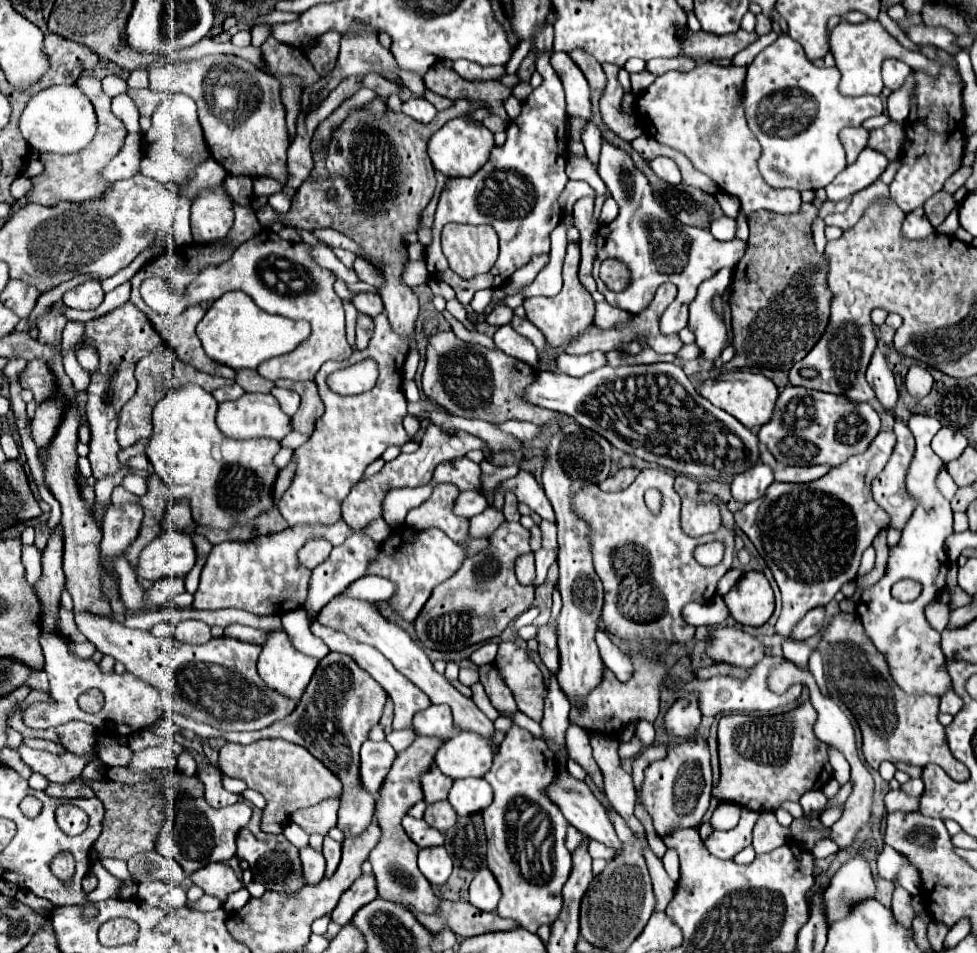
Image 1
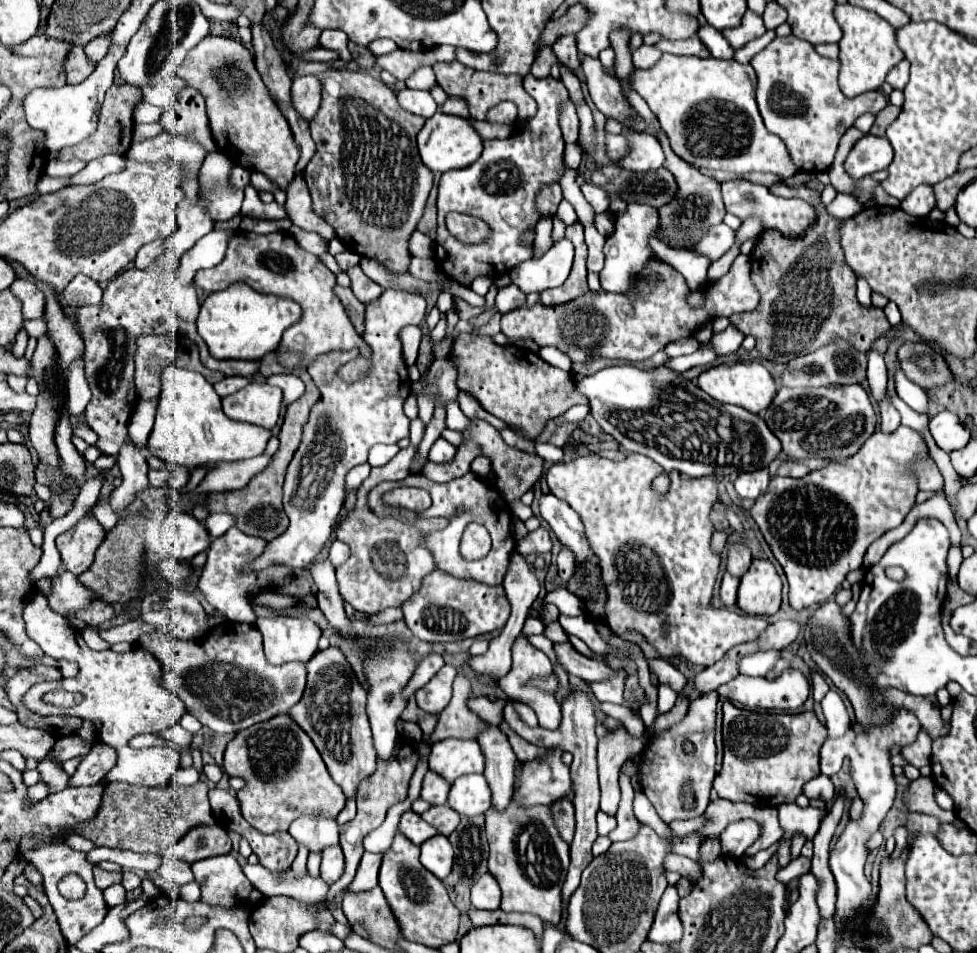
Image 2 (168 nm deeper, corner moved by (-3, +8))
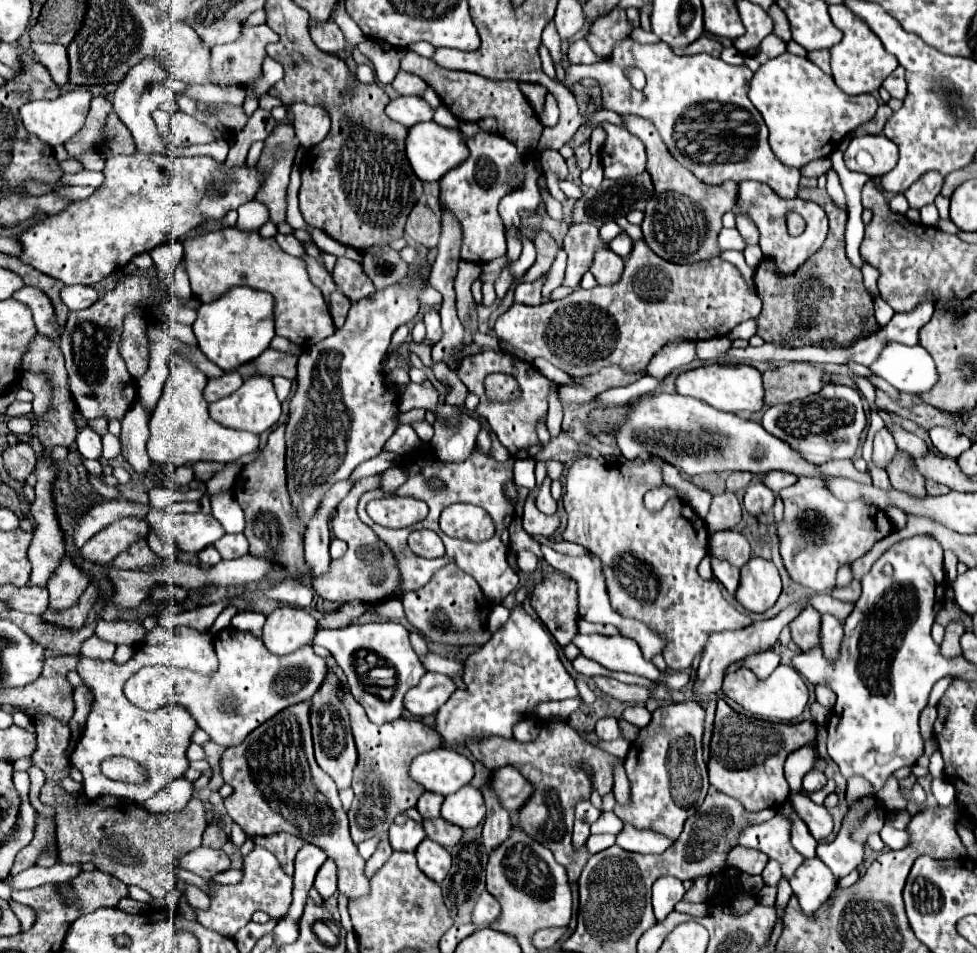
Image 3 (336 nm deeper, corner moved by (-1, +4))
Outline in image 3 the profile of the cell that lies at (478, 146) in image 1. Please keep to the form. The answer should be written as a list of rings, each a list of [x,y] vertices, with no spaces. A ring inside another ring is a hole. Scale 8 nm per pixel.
[[[426,121],[426,123],[416,123],[410,131],[408,131],[408,139],[406,139],[406,153],[408,153],[408,161],[414,169],[414,173],[422,179],[422,181],[438,181],[442,179],[450,169],[458,167],[460,163],[464,163],[462,159],[468,157],[468,147],[466,141],[462,137],[462,133],[458,129],[448,129],[448,127],[440,127],[434,121]]]

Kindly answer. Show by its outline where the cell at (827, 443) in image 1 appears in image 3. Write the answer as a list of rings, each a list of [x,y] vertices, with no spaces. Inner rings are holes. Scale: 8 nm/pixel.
[[[828,383],[820,393],[812,395],[812,405],[804,401],[780,403],[768,407],[762,417],[762,427],[768,433],[784,439],[794,451],[800,451],[804,459],[816,465],[832,459],[854,459],[866,423],[860,393],[854,387],[834,383]]]

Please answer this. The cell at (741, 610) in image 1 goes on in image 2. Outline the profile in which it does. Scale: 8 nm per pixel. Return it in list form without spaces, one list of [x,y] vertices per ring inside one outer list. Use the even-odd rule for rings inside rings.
[[[754,559],[738,589],[738,607],[750,615],[774,615],[780,609],[782,581],[768,559]]]

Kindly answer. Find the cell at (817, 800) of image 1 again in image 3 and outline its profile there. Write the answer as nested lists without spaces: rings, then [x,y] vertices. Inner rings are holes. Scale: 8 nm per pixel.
[[[812,769],[812,771],[808,771],[806,775],[804,775],[804,791],[810,795],[810,793],[816,793],[816,791],[820,791],[820,789],[824,789],[824,785],[826,785],[826,775],[822,773],[822,771],[816,771],[816,769]]]

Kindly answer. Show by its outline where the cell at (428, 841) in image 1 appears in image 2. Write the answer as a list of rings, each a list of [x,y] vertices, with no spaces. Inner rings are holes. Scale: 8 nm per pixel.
[[[412,809],[404,811],[400,815],[398,831],[402,835],[406,835],[406,839],[410,839],[416,845],[422,845],[422,841],[426,841],[438,833],[438,831],[434,831],[434,827],[430,827],[426,821],[422,821],[420,815],[416,815]]]

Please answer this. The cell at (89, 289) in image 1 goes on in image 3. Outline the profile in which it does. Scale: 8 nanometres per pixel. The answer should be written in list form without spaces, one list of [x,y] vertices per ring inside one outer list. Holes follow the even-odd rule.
[[[68,285],[60,291],[60,295],[70,311],[86,309],[98,299],[98,293],[94,291],[94,287],[88,287],[88,285]]]

